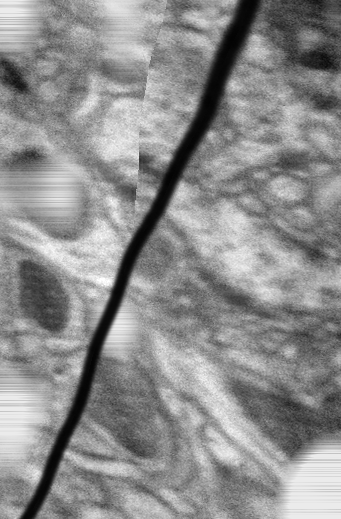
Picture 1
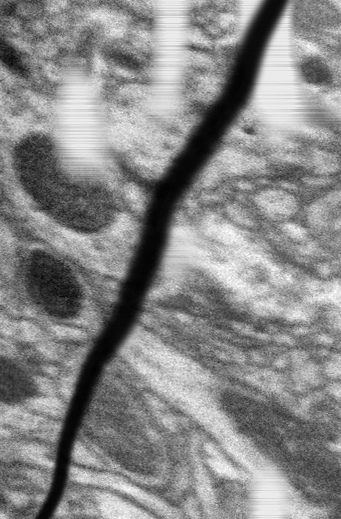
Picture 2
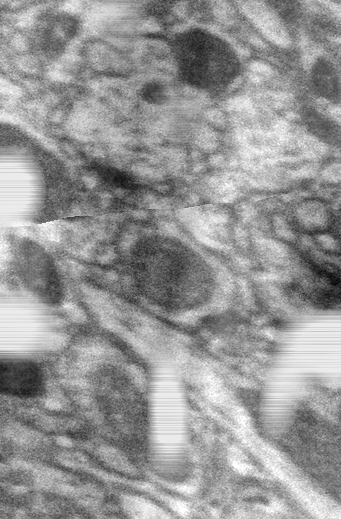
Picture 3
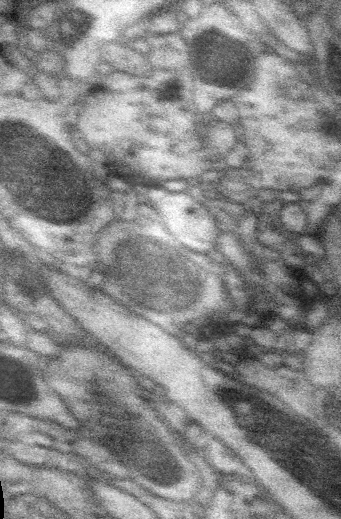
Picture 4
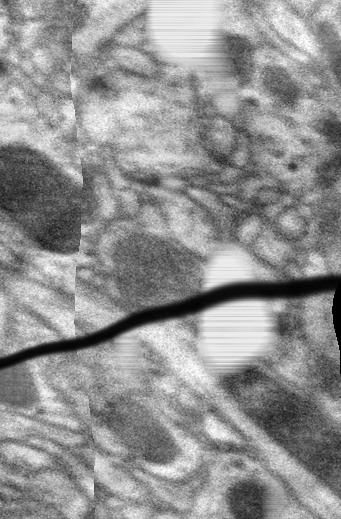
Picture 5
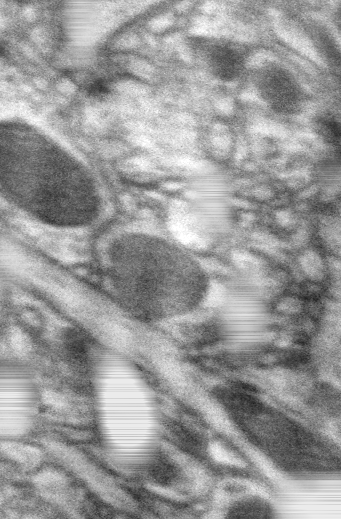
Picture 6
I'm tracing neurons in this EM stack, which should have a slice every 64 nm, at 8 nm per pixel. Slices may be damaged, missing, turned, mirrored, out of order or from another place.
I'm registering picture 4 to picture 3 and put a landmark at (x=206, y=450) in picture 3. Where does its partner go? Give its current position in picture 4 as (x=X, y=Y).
(x=192, y=452)

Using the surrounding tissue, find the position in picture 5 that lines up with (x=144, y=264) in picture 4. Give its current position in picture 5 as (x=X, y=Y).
(x=147, y=266)

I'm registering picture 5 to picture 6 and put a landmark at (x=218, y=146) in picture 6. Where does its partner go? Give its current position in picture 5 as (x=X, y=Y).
(x=220, y=144)

